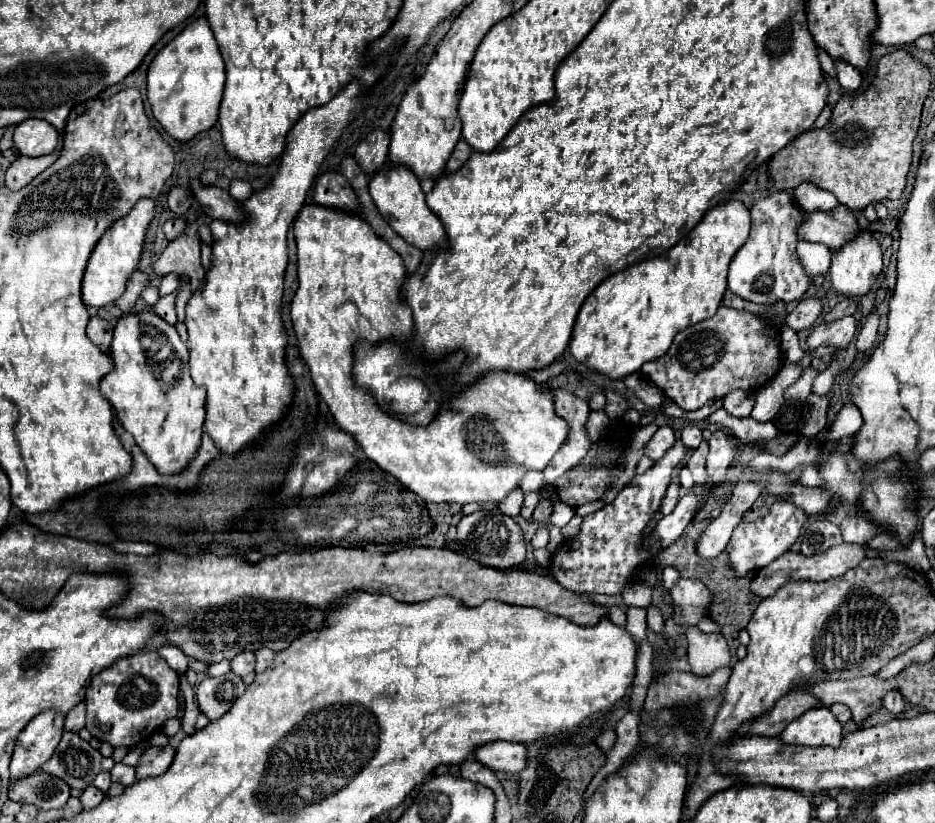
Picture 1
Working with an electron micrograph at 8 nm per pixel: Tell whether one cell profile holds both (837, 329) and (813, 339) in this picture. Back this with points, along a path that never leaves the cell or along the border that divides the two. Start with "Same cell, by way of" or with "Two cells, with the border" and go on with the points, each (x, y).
Same cell, by way of (825, 335)

